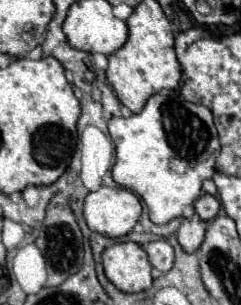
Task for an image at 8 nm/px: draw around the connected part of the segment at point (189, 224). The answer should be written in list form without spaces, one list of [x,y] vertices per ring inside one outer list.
[[[192,215],[190,219],[184,219],[180,229],[176,231],[178,243],[186,253],[198,251],[202,241],[204,241],[204,235],[206,235],[206,223],[198,215]]]

